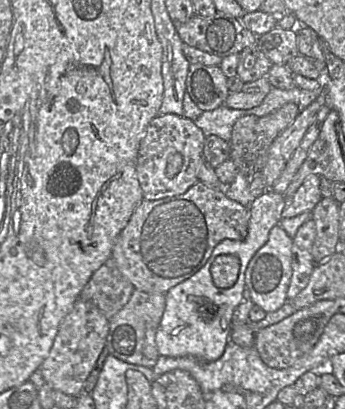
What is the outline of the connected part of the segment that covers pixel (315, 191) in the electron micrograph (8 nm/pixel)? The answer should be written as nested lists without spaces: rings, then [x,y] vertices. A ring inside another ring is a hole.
[[[310,175],[293,195],[284,196],[285,207],[282,211],[282,219],[293,218],[304,212],[312,212],[322,199],[320,181],[321,176]]]

